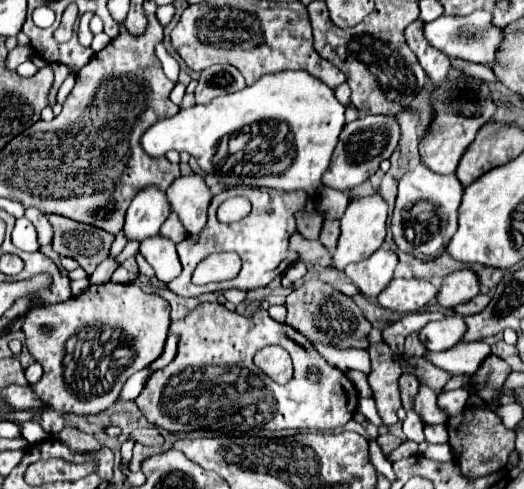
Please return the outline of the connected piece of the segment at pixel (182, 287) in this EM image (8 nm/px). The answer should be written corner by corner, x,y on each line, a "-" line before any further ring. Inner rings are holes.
226,189
222,193
218,193
216,197
212,197
210,207
208,207
208,223
204,225
204,229
194,235
194,237
186,237
182,243
178,243
178,257
182,261
182,273
180,277
176,277
174,281
170,281
170,289
182,297
192,297
192,295
200,295
200,293
208,293
208,291
224,291
224,289
240,289
240,291
254,291
260,287
266,287
276,275
282,275
296,259
298,255
294,251
288,249
288,237
290,233
296,229
296,219
294,213
298,209
314,209
314,199
306,197
306,193
268,193
268,191
256,191
256,189
-
232,195
246,195
252,203
252,211
230,225
222,225
216,221
216,209
218,205
232,197
-
224,251
234,251
240,255
242,259
242,271
224,283
208,283
202,287
192,285
190,277
192,271
196,269
196,265
206,259
212,253
224,253

